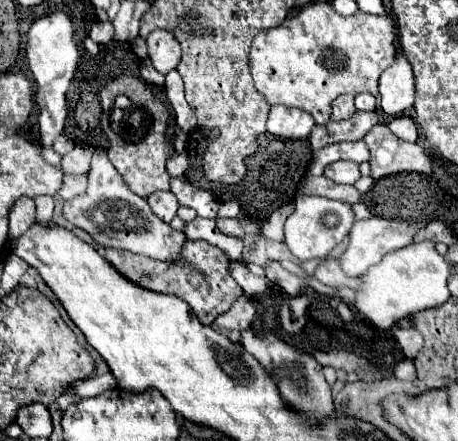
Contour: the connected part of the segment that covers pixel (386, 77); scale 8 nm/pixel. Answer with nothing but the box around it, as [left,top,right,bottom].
[380,53,414,116]

